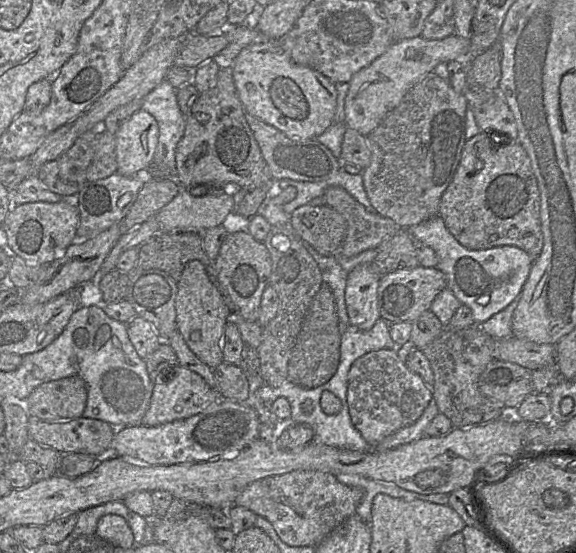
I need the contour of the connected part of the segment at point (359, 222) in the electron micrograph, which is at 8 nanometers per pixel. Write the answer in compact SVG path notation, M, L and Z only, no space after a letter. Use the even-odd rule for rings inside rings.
M331 186L325 193L326 205L345 219L347 230L340 247L340 255L354 257L368 249L375 249L387 237L402 229L392 219L368 212L344 188Z

